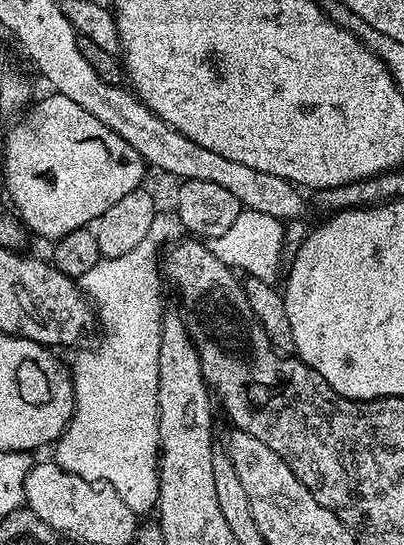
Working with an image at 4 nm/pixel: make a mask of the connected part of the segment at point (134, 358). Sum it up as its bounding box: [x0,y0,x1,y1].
[55,211,183,514]

